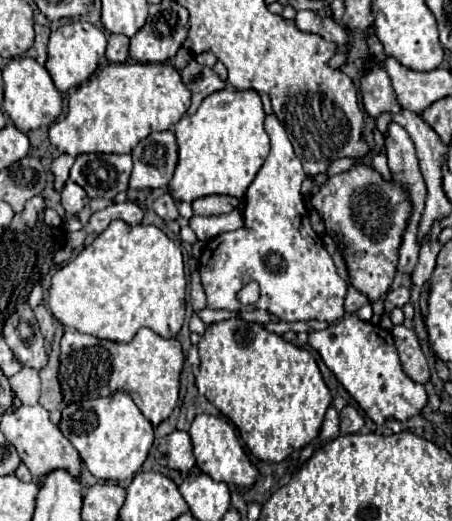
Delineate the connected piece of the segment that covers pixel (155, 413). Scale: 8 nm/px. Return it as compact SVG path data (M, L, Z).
M67 328L61 338L59 356L59 384L65 404L79 404L81 400L111 396L113 392L127 392L141 414L157 426L173 412L179 394L179 374L183 368L183 352L177 340L165 340L149 328L141 328L129 344L99 340Z

